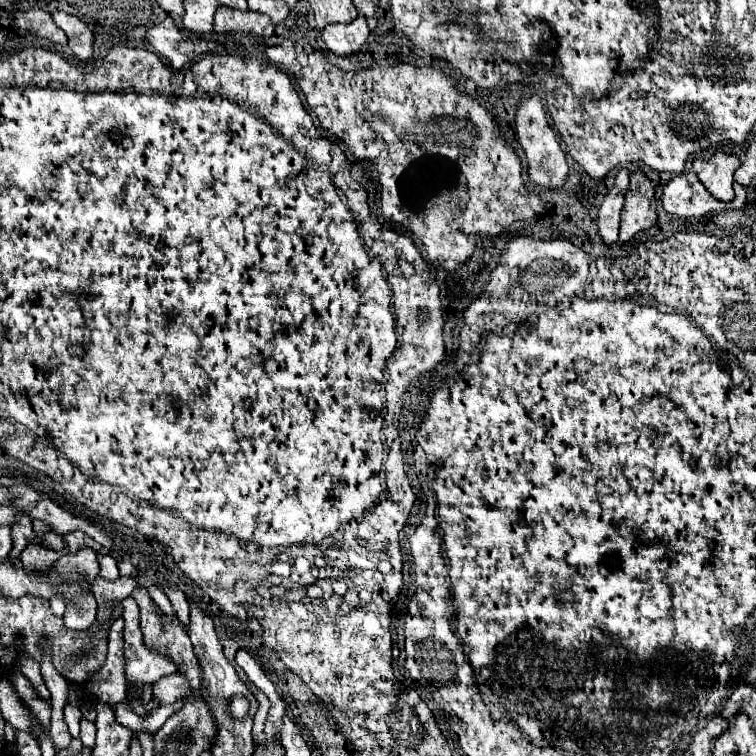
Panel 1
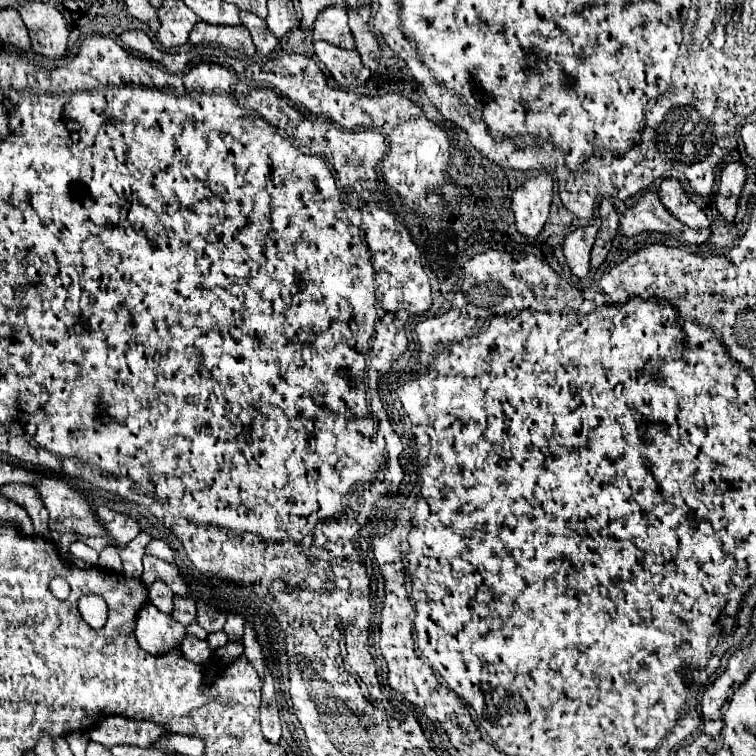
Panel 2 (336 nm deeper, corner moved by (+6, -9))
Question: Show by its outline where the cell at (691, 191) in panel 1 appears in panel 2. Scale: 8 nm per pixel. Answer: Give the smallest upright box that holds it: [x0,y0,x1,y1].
[621,192,711,244]

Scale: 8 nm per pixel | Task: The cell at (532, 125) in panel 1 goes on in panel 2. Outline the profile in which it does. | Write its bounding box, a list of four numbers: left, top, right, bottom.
[511,172,553,238]

